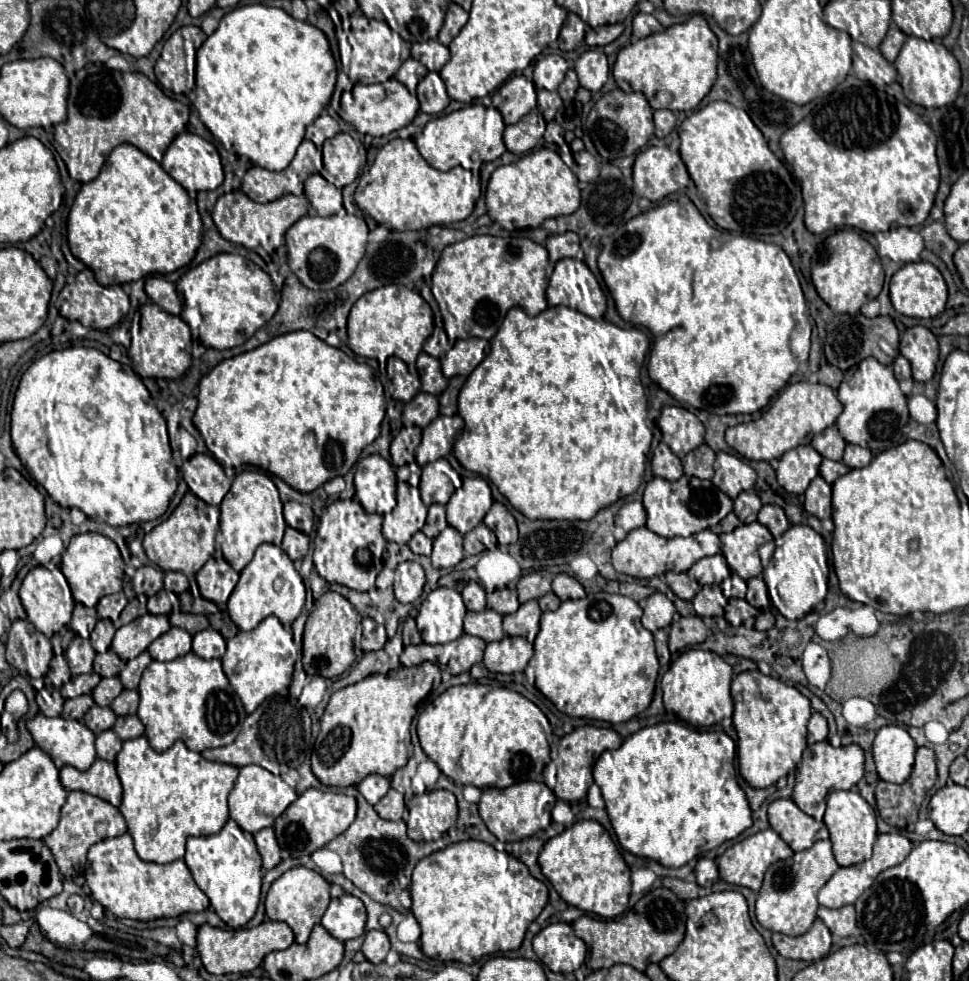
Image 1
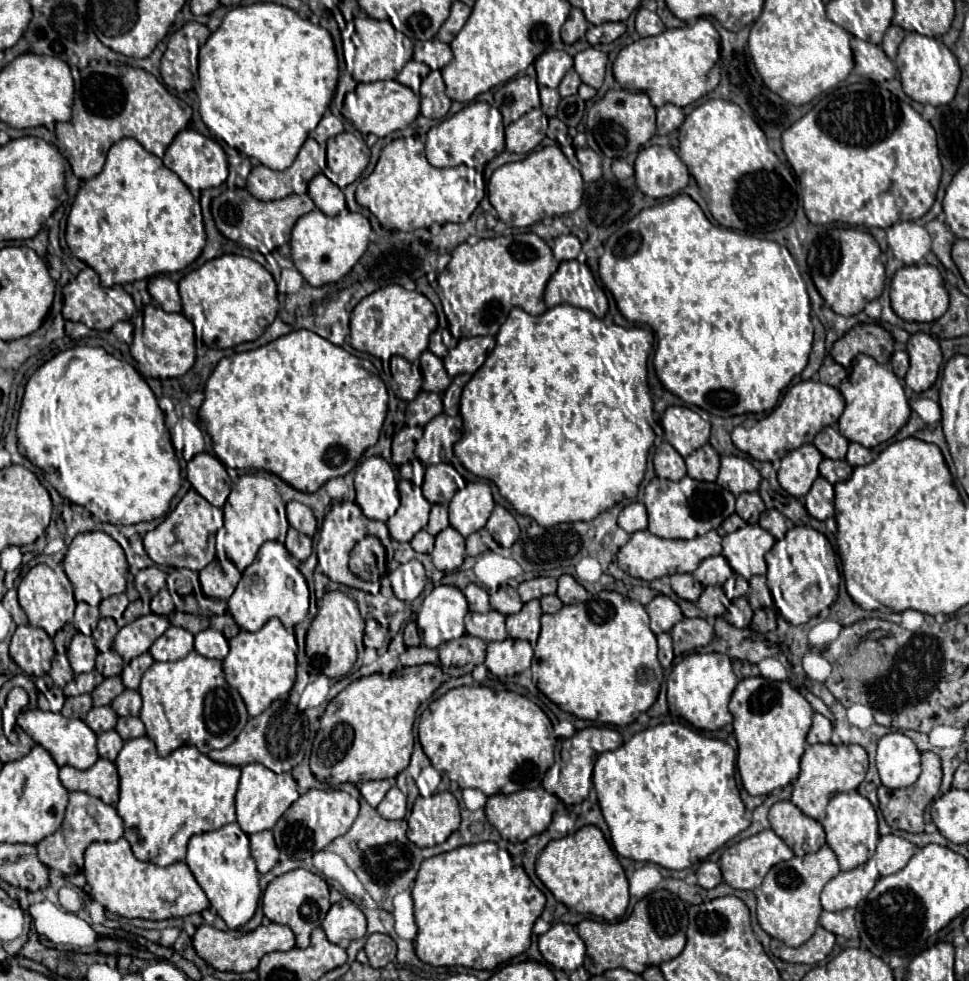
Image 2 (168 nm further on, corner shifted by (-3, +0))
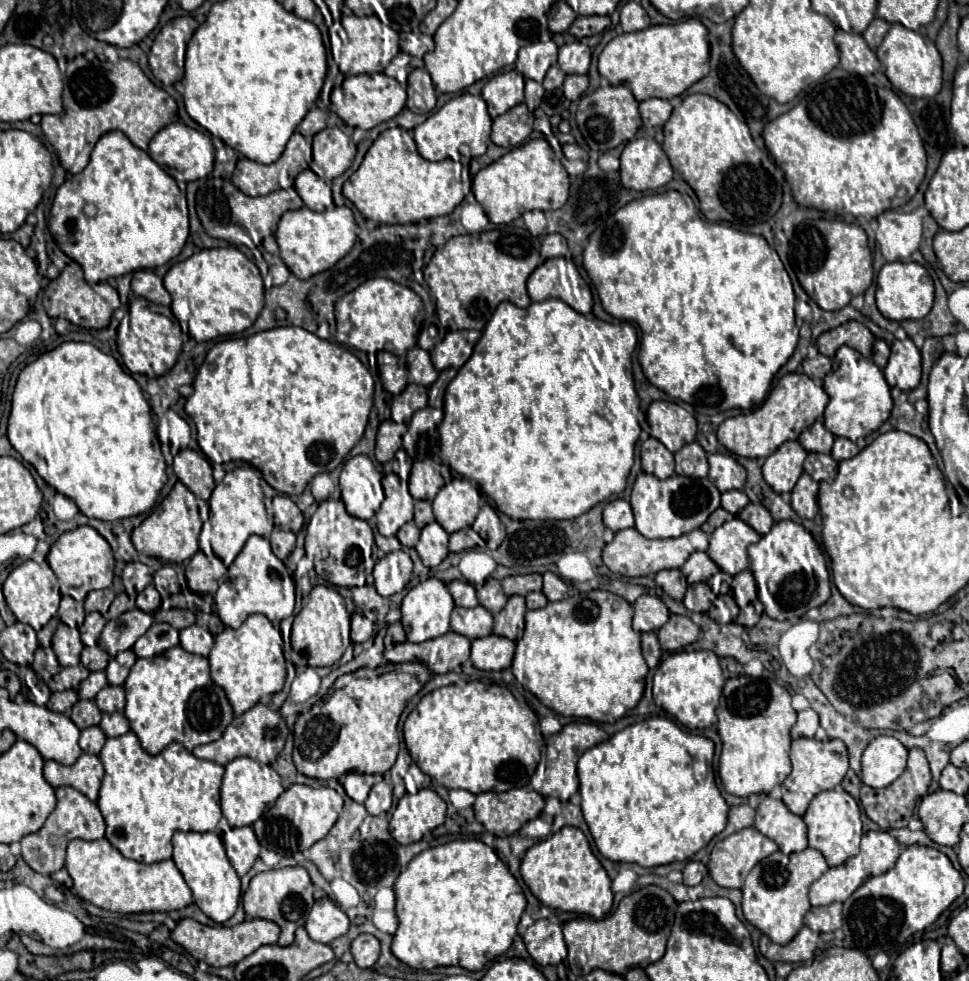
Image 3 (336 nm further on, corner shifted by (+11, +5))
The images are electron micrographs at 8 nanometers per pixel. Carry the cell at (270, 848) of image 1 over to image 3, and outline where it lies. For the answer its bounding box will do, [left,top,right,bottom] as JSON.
[218,824,260,876]

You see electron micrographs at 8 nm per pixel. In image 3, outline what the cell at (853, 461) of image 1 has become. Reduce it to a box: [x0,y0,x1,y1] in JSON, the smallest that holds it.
[832,438,858,460]

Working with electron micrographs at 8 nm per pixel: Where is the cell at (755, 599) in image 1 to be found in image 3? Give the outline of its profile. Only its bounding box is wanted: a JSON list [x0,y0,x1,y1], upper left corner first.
[732,570,758,608]

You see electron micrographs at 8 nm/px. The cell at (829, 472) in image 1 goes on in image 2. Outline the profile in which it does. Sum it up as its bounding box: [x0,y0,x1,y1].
[820,459,852,485]

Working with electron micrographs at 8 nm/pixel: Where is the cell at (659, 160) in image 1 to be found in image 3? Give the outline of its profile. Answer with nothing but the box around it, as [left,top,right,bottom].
[620,140,672,192]

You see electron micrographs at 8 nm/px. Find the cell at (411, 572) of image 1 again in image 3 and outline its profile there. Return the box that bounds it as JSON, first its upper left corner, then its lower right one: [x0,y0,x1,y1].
[374,550,412,596]

